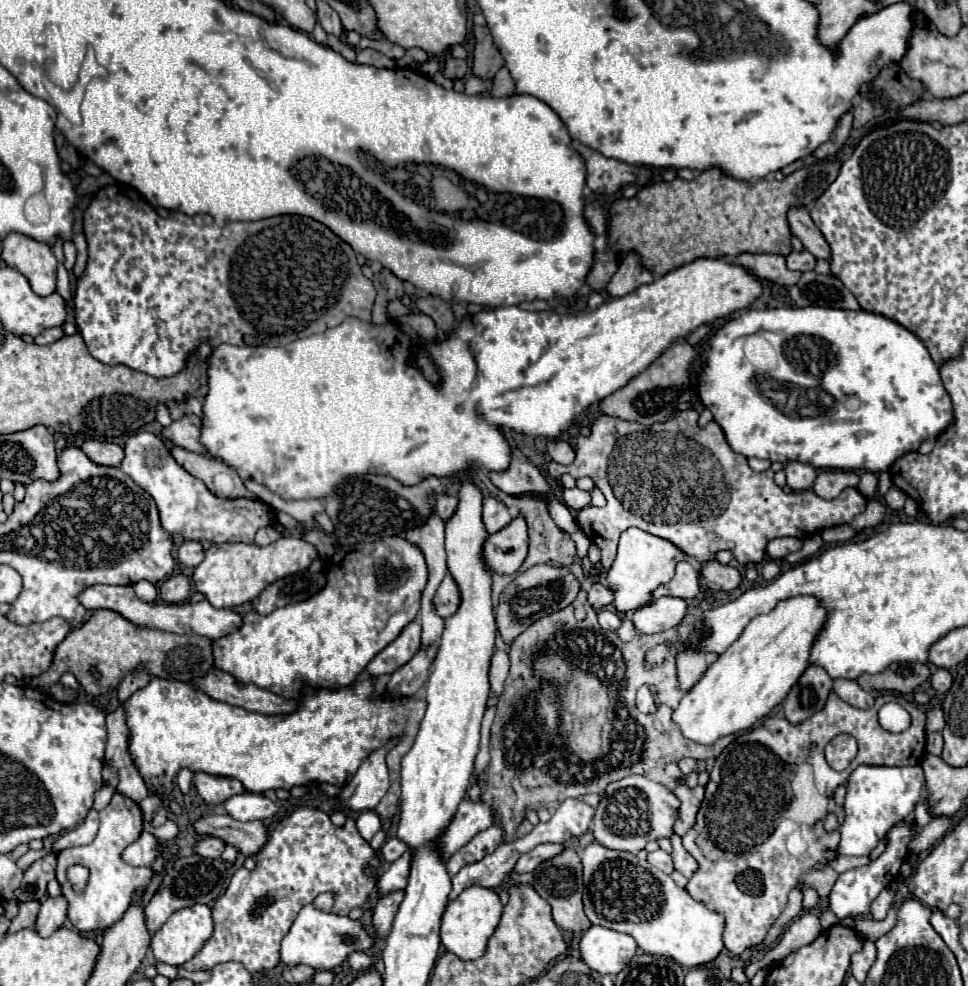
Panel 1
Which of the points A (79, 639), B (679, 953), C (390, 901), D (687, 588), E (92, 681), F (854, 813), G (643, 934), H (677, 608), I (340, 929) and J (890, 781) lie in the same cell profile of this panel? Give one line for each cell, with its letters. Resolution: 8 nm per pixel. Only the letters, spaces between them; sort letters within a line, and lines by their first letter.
A E
B G
C
D
F J
H
I

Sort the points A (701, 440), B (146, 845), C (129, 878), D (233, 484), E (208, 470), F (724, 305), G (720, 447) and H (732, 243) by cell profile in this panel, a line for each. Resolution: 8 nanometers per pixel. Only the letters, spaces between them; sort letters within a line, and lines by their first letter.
A G
B
C
D E
F
H

